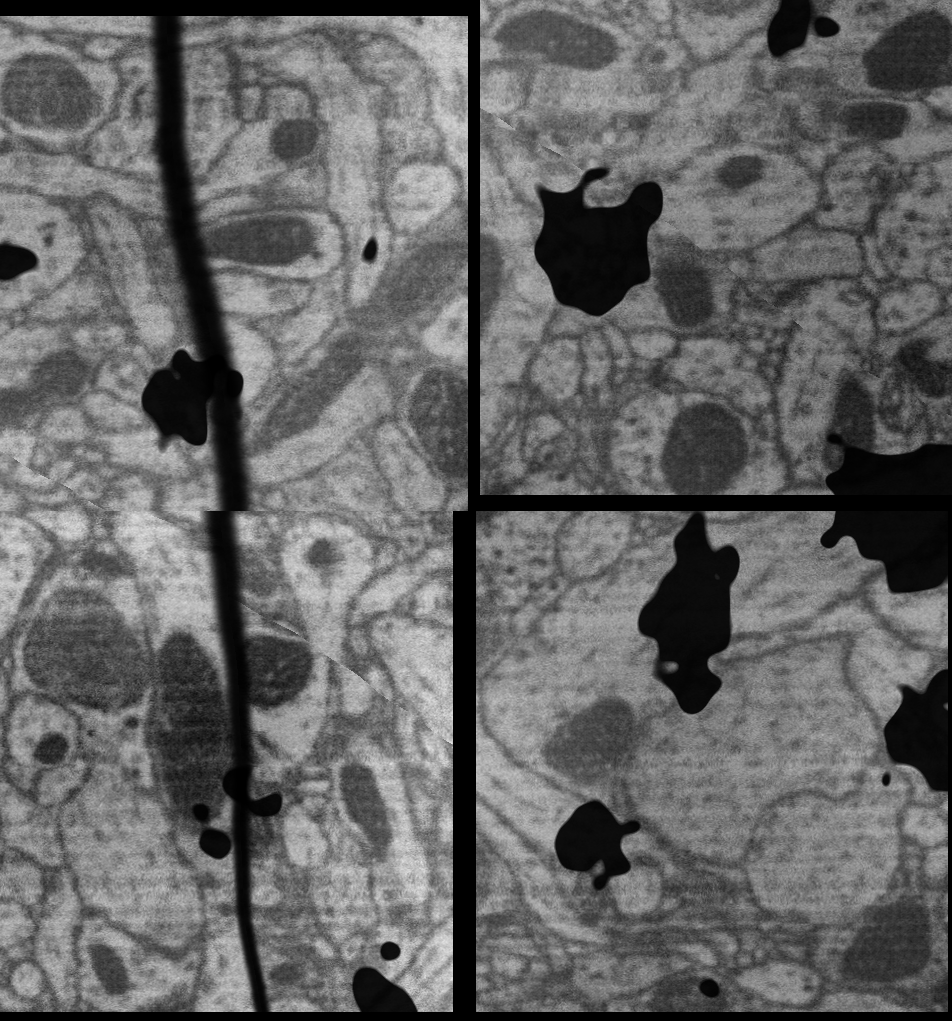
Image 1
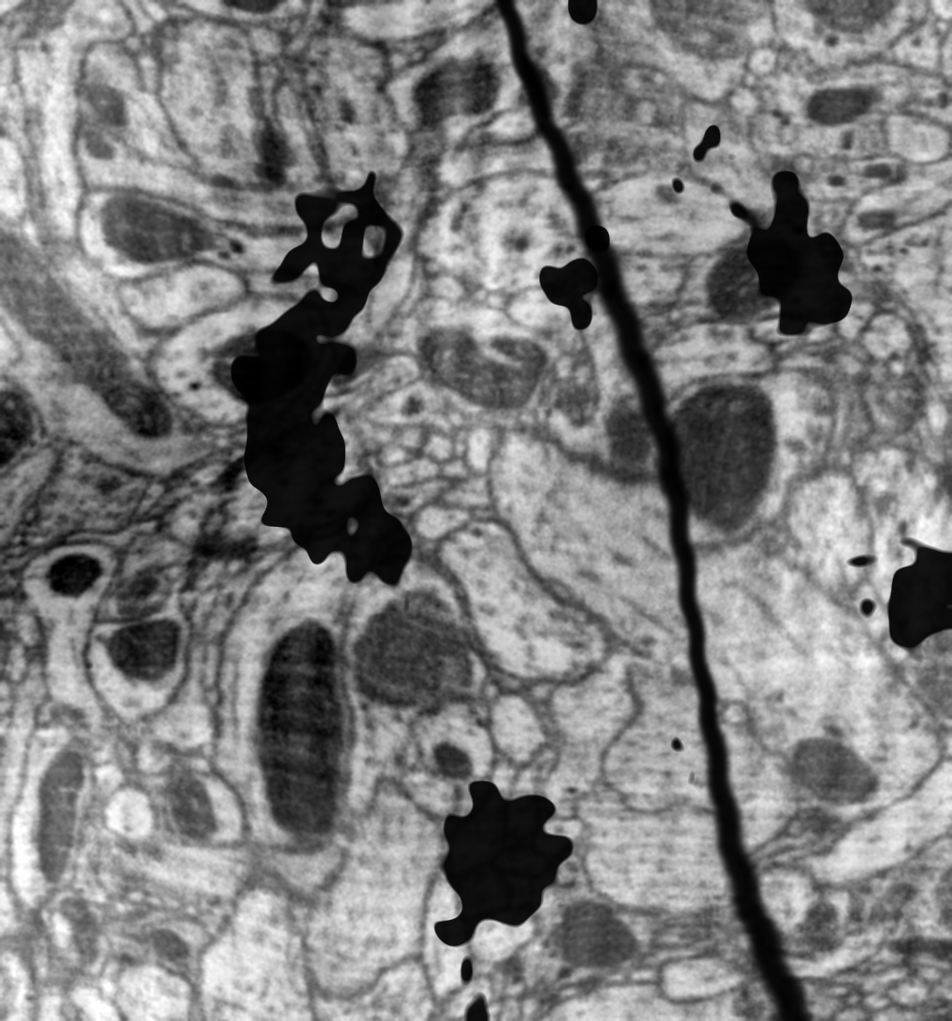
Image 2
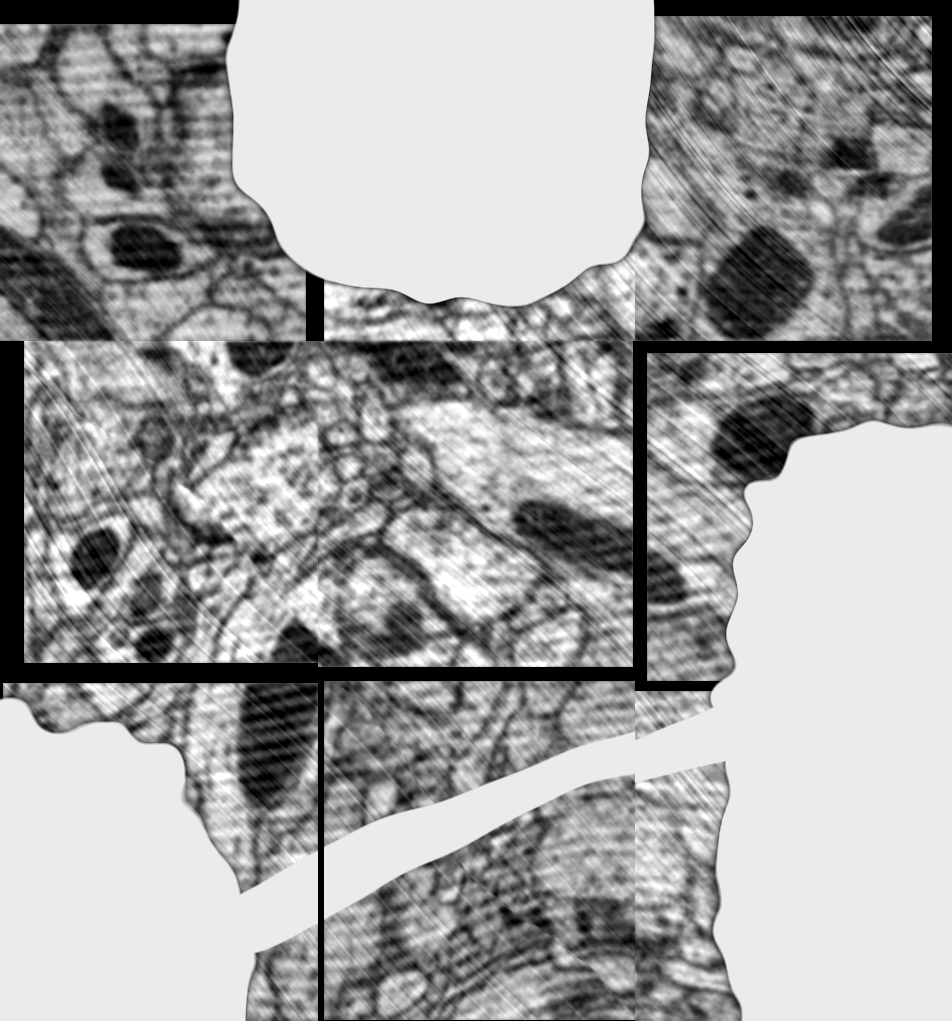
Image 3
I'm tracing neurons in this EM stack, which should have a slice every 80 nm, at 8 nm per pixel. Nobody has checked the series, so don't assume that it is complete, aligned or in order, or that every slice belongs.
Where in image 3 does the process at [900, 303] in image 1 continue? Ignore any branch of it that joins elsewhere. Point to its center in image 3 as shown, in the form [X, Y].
[489, 333]

